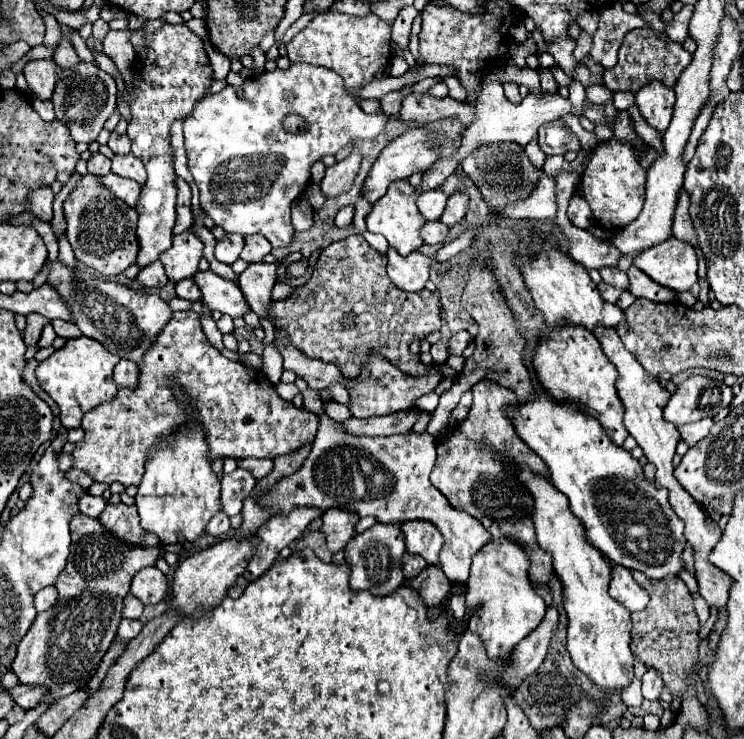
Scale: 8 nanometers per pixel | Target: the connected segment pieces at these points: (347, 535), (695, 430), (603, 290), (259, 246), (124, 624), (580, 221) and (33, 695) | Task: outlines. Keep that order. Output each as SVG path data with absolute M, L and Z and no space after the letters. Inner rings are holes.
M339 509L325 511L321 531L327 537L327 547L331 553L343 549L349 543L349 539L355 535L357 521L359 521L359 515L351 511L339 511Z
M707 417L707 419L701 419L699 423L693 423L693 425L679 425L677 429L679 429L681 439L683 439L689 447L693 447L693 445L697 445L701 439L707 437L711 425L713 425L713 417Z
M601 281L597 287L599 287L599 293L601 293L601 299L603 299L603 301L609 301L609 303L615 303L615 301L619 299L619 295L623 293L621 289L617 289L617 287L611 287L611 285L603 283L603 281Z
M249 235L245 237L245 247L241 251L241 259L245 259L247 263L261 263L265 255L271 253L271 243L267 243L267 239L263 239L263 235Z
M121 619L121 623L119 623L119 629L117 629L117 643L123 643L123 639L127 641L127 639L133 639L135 635L139 635L139 631L141 631L141 623L139 621L129 621L129 619Z
M573 195L571 197L569 209L567 209L567 217L579 229L589 229L593 225L593 215L591 215L589 203L581 195Z
M17 685L9 693L13 695L15 703L27 711L27 709L37 707L49 695L49 689L39 687L39 685Z

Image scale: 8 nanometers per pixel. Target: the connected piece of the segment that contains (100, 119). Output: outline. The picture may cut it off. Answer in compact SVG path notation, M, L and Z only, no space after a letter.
M79 63L75 71L71 69L61 69L57 67L57 85L53 91L53 107L55 107L55 115L61 123L67 123L67 127L71 129L71 137L75 141L83 141L83 143L93 143L97 139L97 135L103 129L103 123L115 113L113 105L117 101L117 85L115 79L101 71L95 63Z

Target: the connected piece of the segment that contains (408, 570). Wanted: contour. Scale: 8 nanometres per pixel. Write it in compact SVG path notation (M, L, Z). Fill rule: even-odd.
M413 553L403 555L403 575L405 575L405 579L419 575L425 567L427 567L427 563L421 555L413 555Z

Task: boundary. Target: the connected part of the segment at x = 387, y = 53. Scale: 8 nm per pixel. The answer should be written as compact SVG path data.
M327 9L319 13L309 25L299 31L287 45L287 57L291 63L309 63L315 67L327 67L339 73L347 89L361 87L377 75L377 71L389 67L391 61L391 25L377 15L343 15Z

